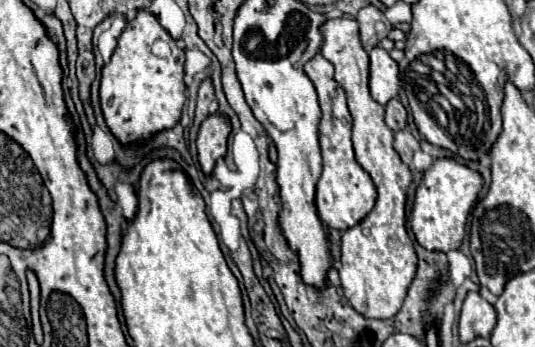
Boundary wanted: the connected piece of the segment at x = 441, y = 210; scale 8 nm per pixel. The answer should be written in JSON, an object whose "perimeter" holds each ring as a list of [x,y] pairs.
{"perimeter":[[[436,159],[432,167],[424,173],[422,183],[416,189],[416,201],[412,209],[412,231],[416,241],[428,251],[450,251],[458,249],[466,235],[466,221],[476,205],[478,193],[482,189],[480,173],[468,169],[456,159]]]}

